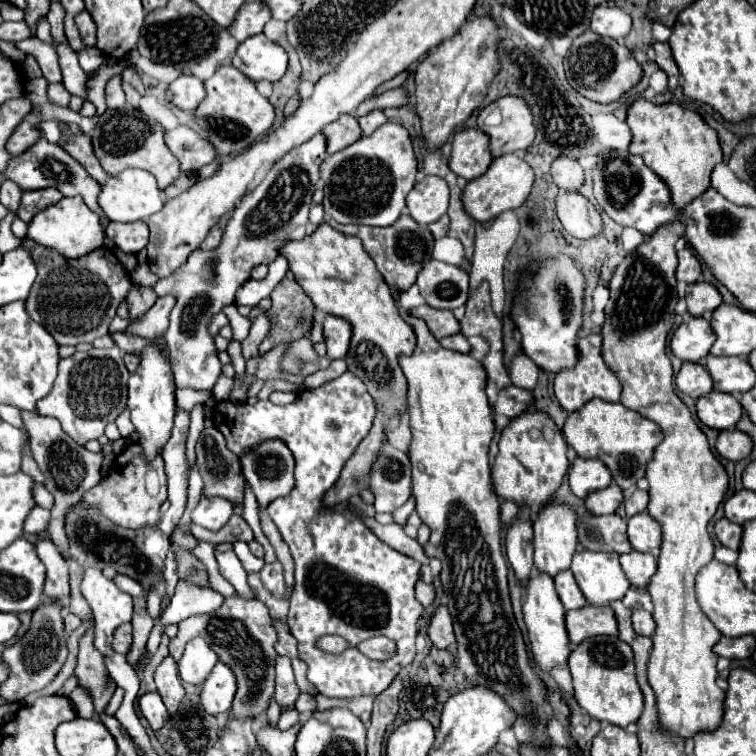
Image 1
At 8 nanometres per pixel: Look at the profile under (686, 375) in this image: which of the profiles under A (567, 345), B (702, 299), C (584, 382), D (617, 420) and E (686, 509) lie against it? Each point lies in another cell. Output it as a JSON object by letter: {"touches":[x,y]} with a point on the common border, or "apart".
{"A":"apart","B":"apart","C":"apart","D":"apart","E":{"touches":[673,382]}}

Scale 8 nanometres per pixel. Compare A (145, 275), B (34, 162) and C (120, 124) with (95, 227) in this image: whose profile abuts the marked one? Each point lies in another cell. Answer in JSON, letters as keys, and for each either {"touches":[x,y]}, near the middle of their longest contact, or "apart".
{"A":"apart","B":{"touches":[88,207]},"C":"apart"}

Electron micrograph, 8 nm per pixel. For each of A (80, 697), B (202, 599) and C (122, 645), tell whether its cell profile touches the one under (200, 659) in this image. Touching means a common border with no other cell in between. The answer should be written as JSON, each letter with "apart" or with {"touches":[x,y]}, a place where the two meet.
{"A":"apart","B":"apart","C":"apart"}

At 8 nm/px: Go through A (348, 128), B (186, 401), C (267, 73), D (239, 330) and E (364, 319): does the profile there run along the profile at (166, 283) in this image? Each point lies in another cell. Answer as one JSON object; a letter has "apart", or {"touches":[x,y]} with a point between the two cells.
{"A":{"touches":[326,142]},"B":{"touches":[194,388]},"C":"apart","D":{"touches":[226,305]},"E":{"touches":[291,239]}}

